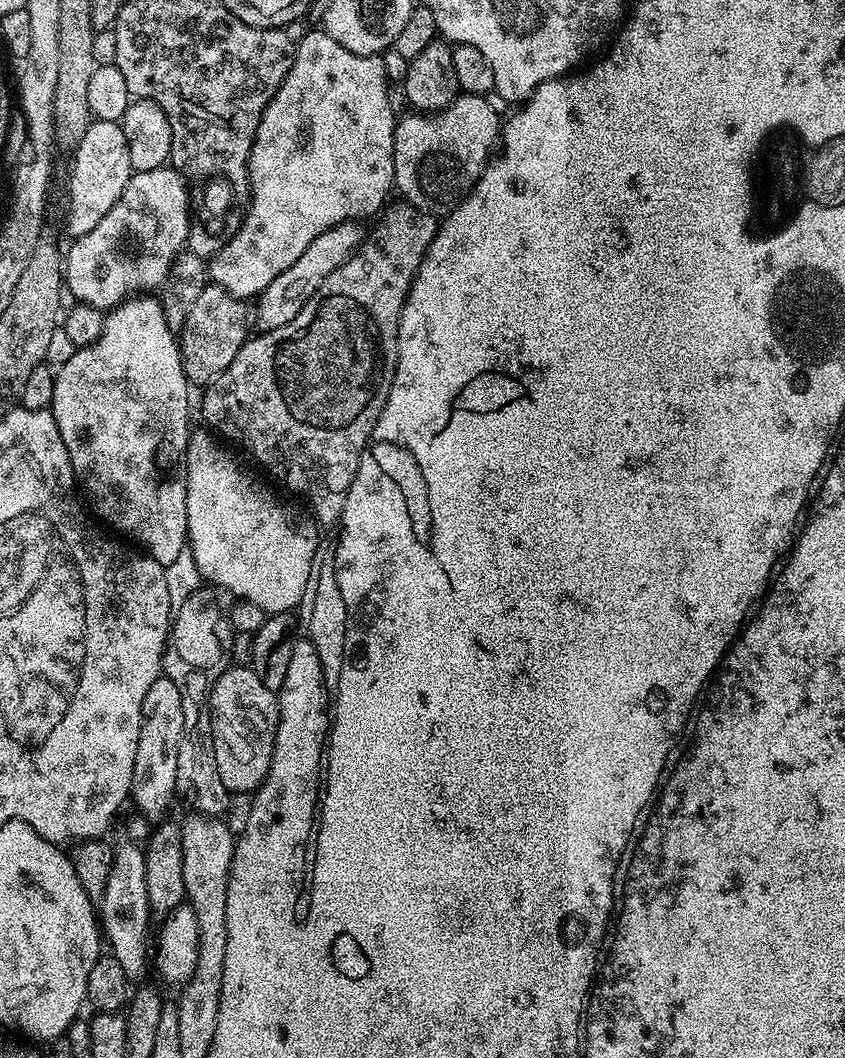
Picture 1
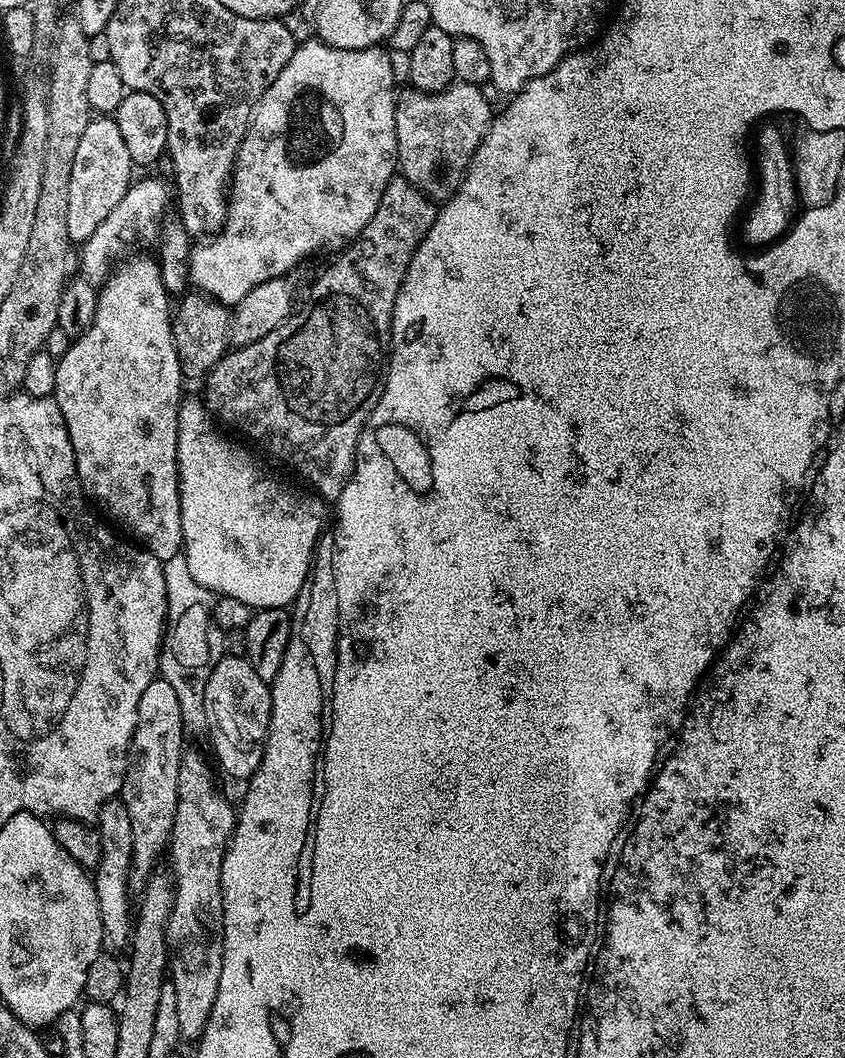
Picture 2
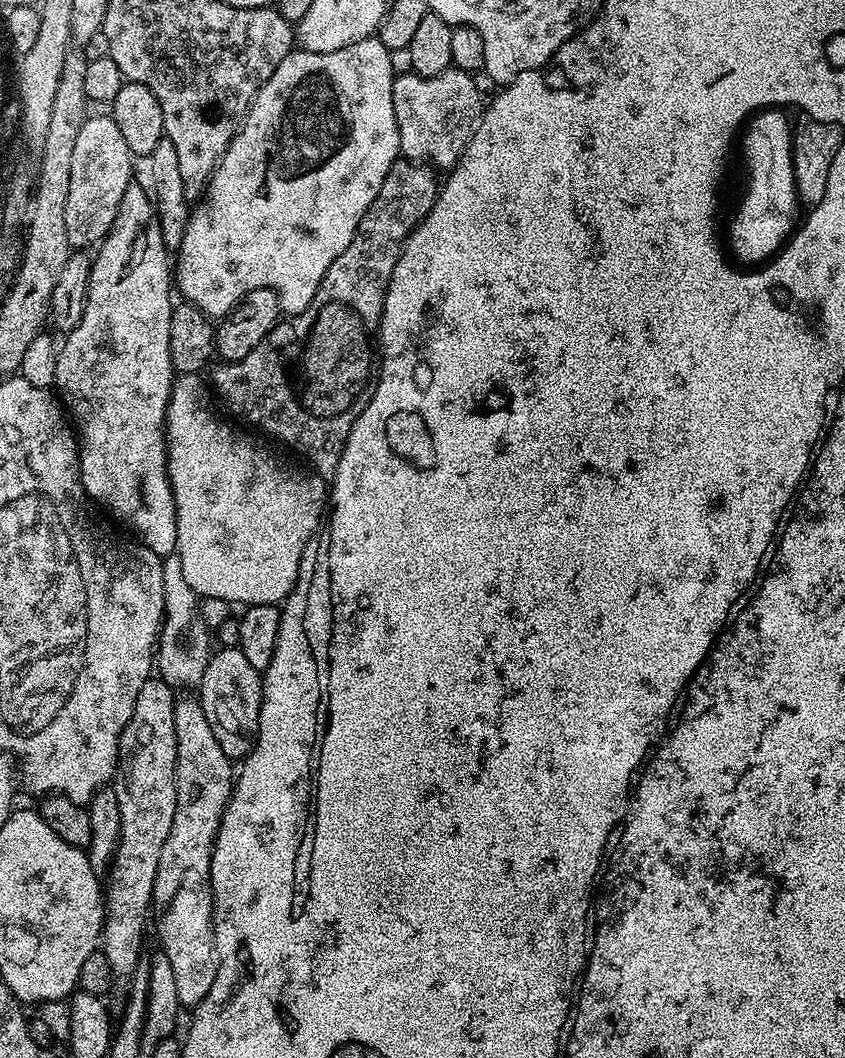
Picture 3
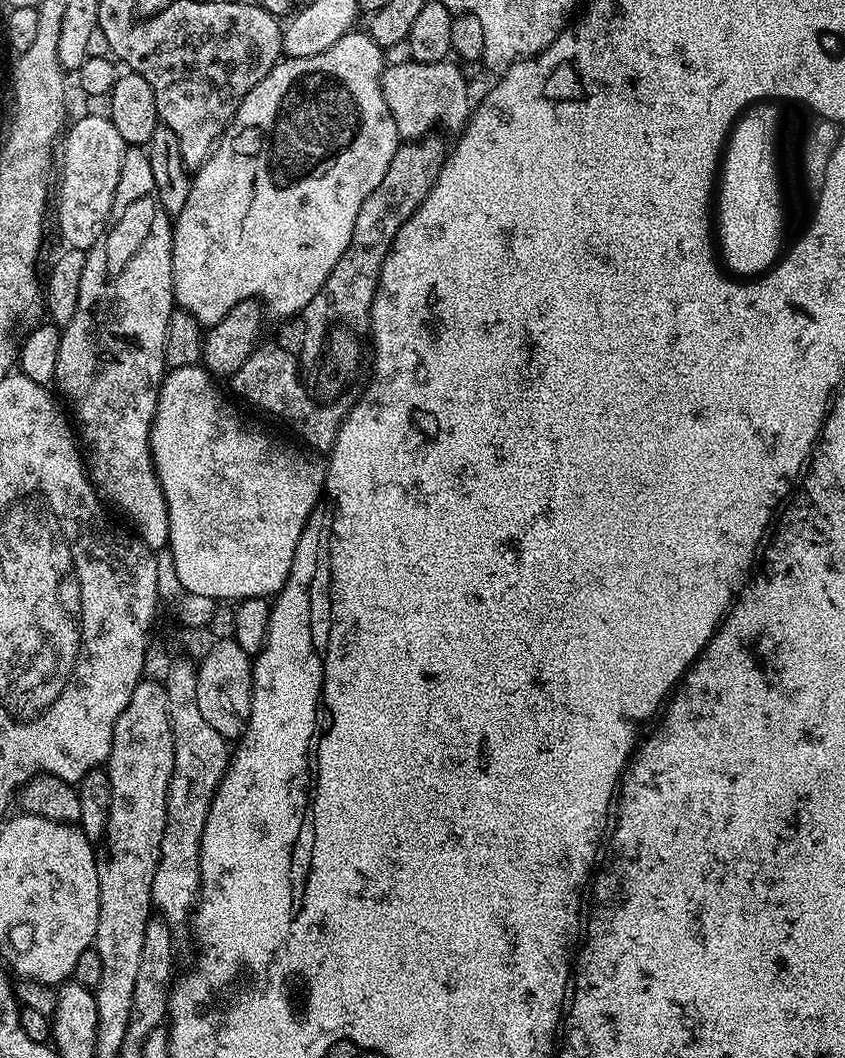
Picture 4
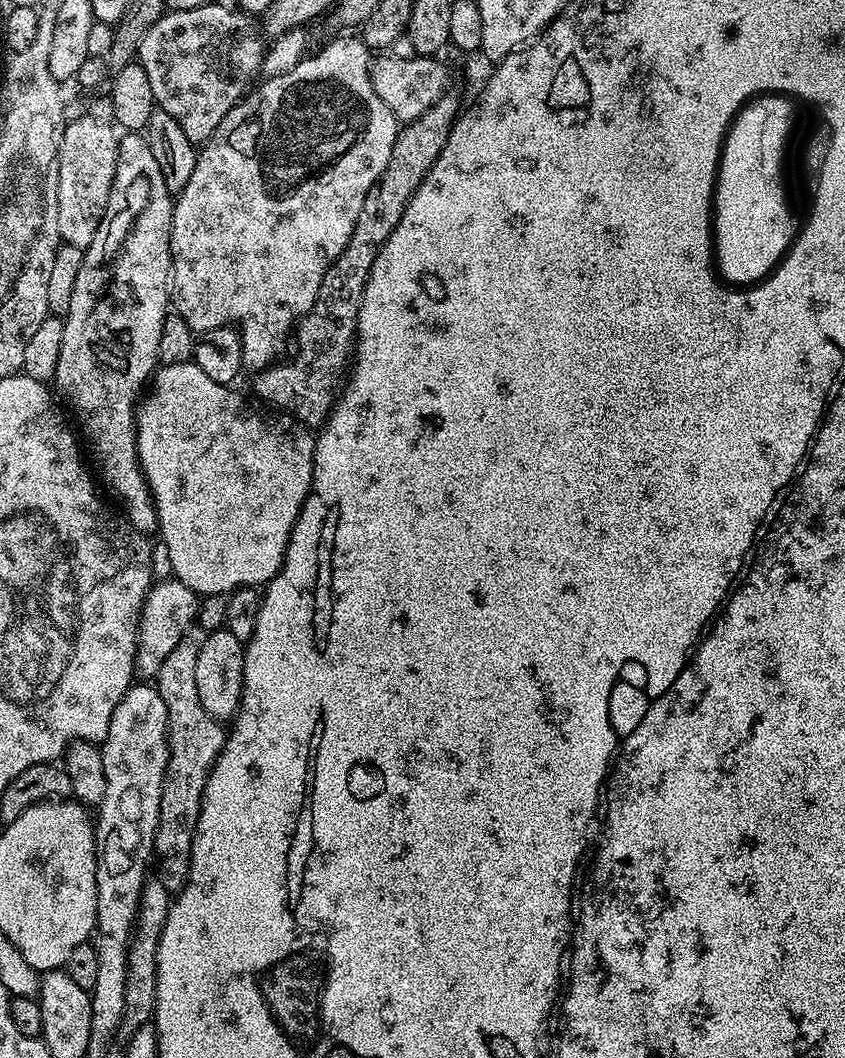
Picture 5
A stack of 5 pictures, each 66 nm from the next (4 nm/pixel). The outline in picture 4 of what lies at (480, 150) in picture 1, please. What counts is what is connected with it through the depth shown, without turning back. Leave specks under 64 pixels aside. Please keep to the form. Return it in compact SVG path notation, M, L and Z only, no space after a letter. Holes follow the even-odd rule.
M451 59L439 60L438 62L402 62L402 66L387 66L380 76L382 86L382 98L386 98L386 106L394 118L394 126L398 130L401 141L419 140L437 131L436 127L441 124L446 131L456 134L463 129L470 119L470 103L468 104L468 80L464 72L459 68L459 63L452 64Z

